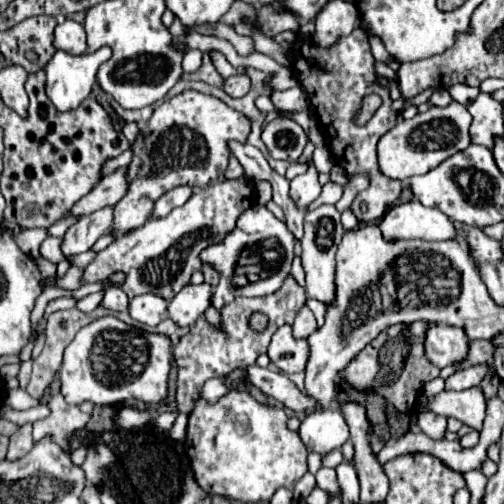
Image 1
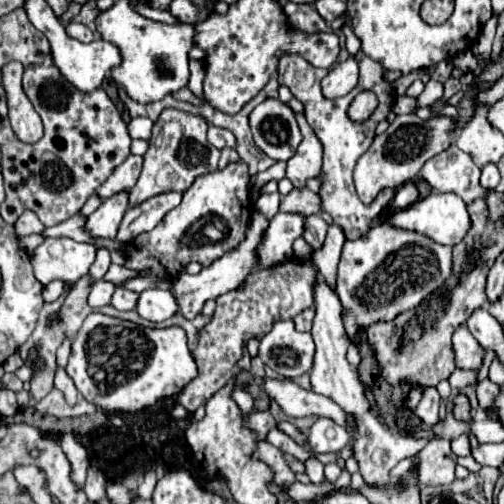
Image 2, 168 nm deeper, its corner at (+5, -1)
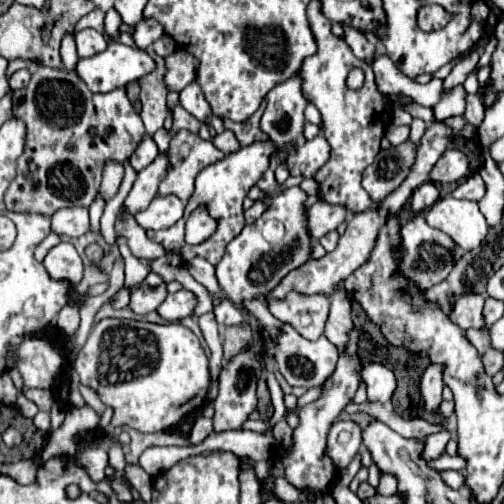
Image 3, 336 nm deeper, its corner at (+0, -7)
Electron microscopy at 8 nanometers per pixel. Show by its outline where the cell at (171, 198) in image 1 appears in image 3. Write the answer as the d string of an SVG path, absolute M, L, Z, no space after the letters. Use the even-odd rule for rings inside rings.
M168 195L168 197L154 197L148 209L136 213L134 219L142 229L158 231L176 223L182 217L182 213L184 203L176 195Z

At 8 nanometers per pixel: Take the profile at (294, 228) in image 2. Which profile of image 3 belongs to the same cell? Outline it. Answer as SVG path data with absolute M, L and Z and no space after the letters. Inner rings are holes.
M316 201L310 209L308 209L308 217L306 217L306 229L308 235L312 239L320 239L326 233L334 231L338 223L342 223L346 219L346 211L344 207L332 207L328 203L320 203Z

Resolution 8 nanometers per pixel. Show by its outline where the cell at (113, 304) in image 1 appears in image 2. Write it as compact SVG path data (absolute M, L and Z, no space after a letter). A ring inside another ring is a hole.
M117 287L115 293L113 293L113 299L111 299L111 305L113 305L115 309L129 311L129 309L135 309L137 299L139 299L139 293L129 291L129 289L125 289L125 287Z

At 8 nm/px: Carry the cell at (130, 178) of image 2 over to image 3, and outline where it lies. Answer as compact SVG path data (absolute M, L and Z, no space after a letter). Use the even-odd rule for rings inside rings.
M150 135L144 137L144 143L140 143L140 147L134 151L132 159L130 159L130 165L134 167L136 173L140 173L142 169L146 169L154 159L158 157L158 147L156 143L150 139Z

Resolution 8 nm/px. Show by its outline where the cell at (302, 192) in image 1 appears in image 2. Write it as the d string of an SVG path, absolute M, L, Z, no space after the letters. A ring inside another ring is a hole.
M297 115L303 141L295 155L287 161L287 179L295 187L305 187L305 181L311 177L317 177L321 171L321 155L323 155L323 145L315 137L315 131L307 125L303 115Z

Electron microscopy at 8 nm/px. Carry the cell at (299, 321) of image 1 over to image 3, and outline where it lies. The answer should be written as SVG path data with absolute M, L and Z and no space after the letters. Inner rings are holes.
M288 295L280 303L270 301L268 309L280 321L290 323L302 337L316 341L328 321L330 299L326 295Z

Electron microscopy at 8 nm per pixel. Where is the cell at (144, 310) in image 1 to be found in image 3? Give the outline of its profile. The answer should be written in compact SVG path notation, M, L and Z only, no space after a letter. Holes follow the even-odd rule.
M178 291L174 295L168 295L156 311L162 319L166 319L168 323L174 323L174 321L182 321L184 317L192 317L194 305L196 301L190 291Z

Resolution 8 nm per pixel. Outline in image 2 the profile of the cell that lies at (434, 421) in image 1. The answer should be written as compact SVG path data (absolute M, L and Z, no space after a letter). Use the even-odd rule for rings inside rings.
M423 387L423 397L415 409L415 415L423 419L425 425L435 425L439 421L439 393L435 387Z

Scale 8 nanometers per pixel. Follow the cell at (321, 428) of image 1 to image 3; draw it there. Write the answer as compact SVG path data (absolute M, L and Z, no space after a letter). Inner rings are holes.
M338 421L328 431L326 455L332 459L336 469L342 469L352 461L360 445L360 427L354 421Z

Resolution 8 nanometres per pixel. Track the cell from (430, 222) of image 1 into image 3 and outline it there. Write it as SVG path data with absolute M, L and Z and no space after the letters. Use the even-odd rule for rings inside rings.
M450 195L438 199L430 209L426 209L424 217L430 227L444 231L466 251L478 247L488 233L488 223L480 213L478 203L458 201Z

